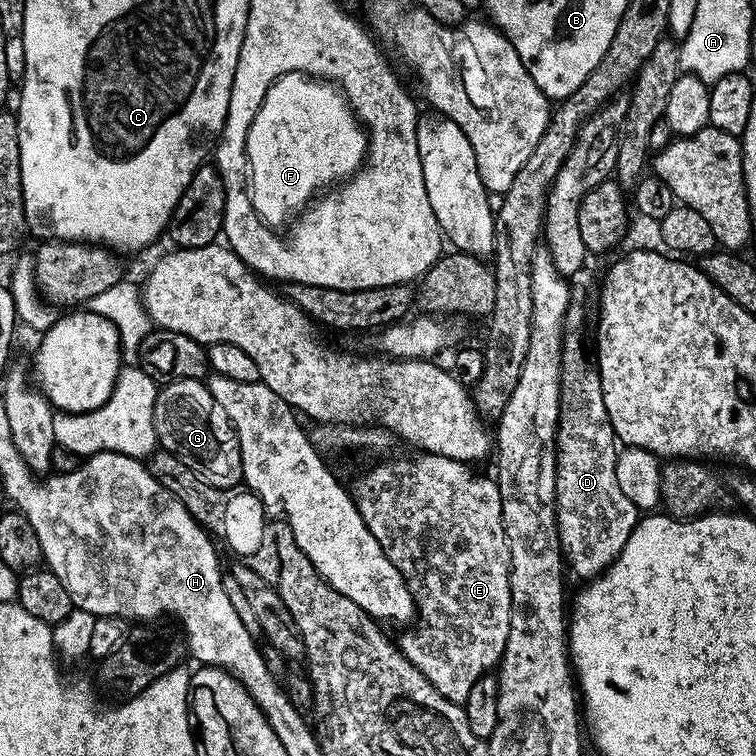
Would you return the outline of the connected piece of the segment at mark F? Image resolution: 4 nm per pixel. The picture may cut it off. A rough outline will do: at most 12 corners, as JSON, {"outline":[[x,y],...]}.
{"outline":[[335,84],[266,90],[246,154],[276,230],[362,167],[368,133]]}

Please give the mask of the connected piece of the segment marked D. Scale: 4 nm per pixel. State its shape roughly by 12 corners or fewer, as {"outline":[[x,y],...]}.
{"outline":[[584,292],[564,315],[556,529],[567,567],[606,571],[638,523],[584,353]]}

